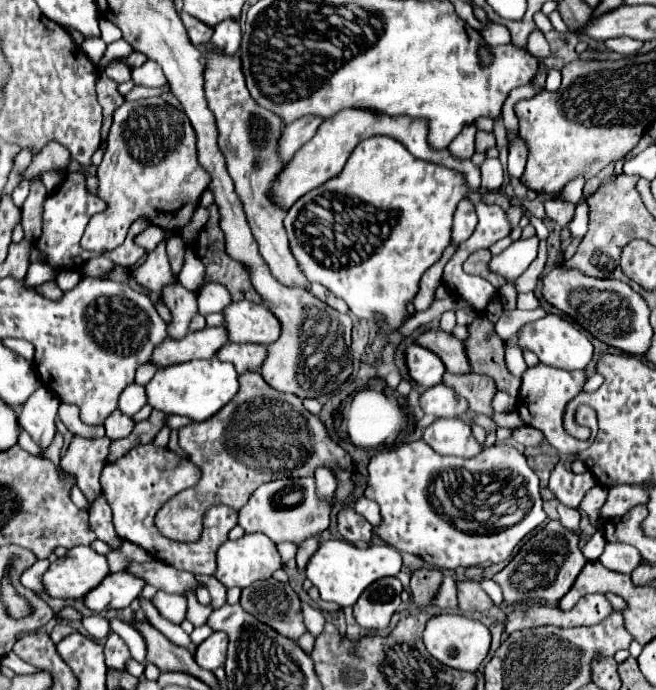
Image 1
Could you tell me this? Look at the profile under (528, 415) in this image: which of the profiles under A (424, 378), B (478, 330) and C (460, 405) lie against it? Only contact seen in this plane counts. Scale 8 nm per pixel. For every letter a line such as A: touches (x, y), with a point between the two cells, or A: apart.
A: apart
B: touches (519, 386)
C: apart

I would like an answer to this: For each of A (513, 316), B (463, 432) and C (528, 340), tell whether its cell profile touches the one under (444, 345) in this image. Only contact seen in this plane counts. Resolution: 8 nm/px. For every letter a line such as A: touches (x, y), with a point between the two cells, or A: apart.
A: apart
B: apart
C: apart

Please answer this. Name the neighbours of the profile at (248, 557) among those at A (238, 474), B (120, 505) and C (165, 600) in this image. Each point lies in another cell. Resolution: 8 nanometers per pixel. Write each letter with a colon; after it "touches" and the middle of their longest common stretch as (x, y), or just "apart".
A: apart
B: touches (216, 556)
C: apart

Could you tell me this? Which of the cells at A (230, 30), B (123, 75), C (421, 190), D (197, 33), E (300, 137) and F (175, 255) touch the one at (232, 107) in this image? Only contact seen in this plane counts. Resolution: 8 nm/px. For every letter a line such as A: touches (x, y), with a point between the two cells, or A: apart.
A: touches (221, 48)
B: apart
C: touches (292, 251)
D: touches (202, 42)
E: touches (277, 146)
F: apart

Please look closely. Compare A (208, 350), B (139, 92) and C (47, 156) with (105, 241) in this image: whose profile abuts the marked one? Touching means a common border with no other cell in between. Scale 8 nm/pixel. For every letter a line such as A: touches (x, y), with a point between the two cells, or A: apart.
A: apart
B: touches (142, 98)
C: apart

